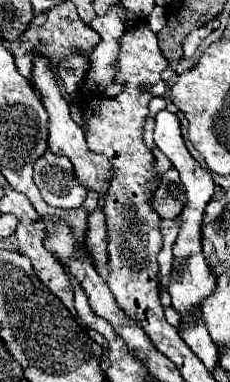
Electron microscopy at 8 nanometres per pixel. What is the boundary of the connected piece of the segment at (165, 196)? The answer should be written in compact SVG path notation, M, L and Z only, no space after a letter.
M169 169L153 195L153 209L161 219L175 219L185 205L185 189L175 169Z

